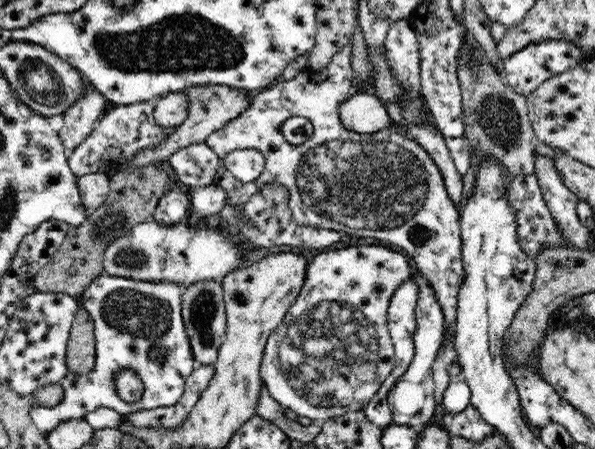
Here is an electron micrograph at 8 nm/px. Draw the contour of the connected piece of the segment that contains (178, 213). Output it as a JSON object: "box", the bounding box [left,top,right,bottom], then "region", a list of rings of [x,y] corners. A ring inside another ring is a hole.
{"box":[153,188,191,226],"region":[[[171,188],[159,200],[157,207],[154,209],[153,219],[167,224],[167,226],[176,223],[185,222],[188,213],[191,210],[189,193],[186,189]]]}

